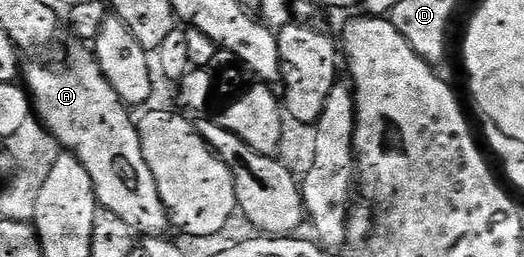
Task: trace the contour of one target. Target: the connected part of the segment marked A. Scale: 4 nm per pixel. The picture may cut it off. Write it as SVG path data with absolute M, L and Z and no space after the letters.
M76 51L71 56L66 70L53 70L50 66L30 66L26 70L25 67L24 86L30 95L32 110L38 121L58 141L63 151L74 154L88 170L92 184L95 186L99 207L116 212L116 216L127 222L128 228L132 228L135 235L165 235L171 229L172 223L170 215L164 208L164 200L160 200L152 168L148 168L148 160L144 160L135 115L130 115L133 113L122 103L120 96L116 96L112 84L108 84L93 53Z

